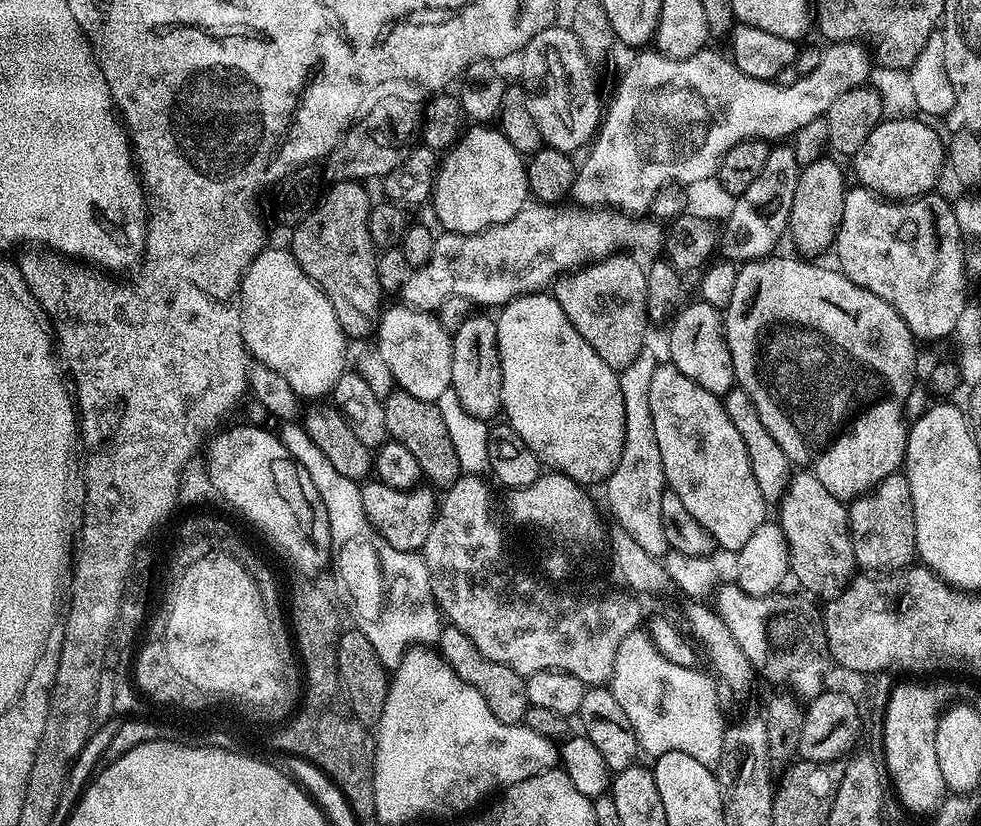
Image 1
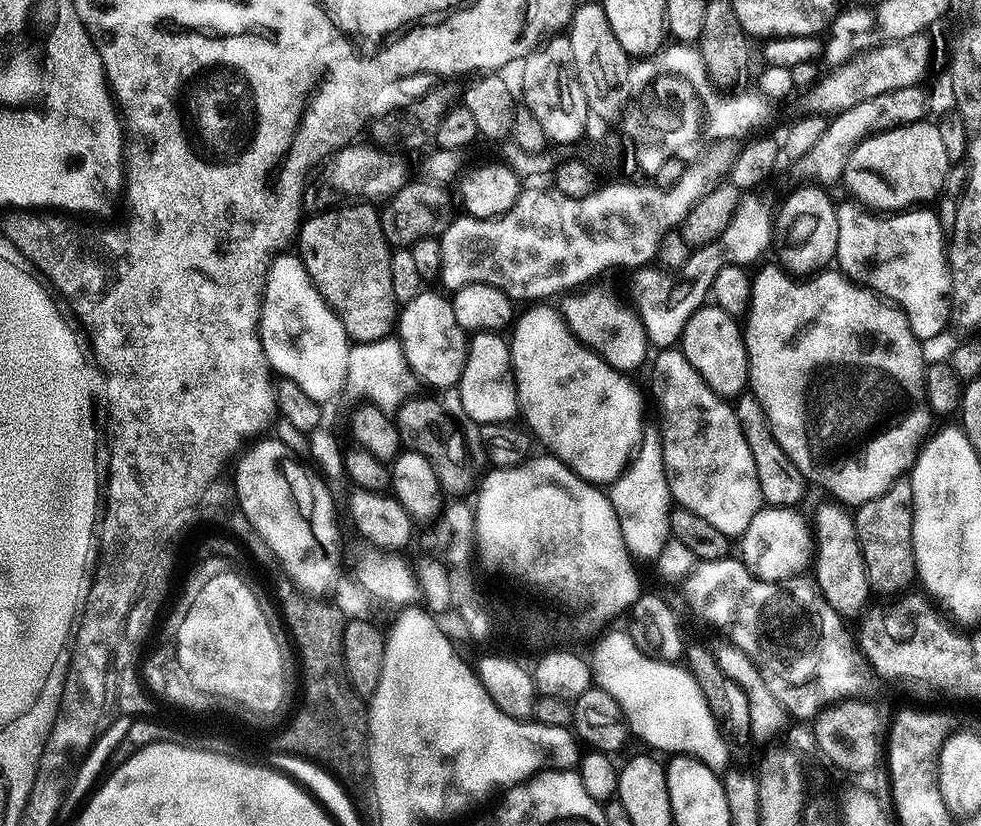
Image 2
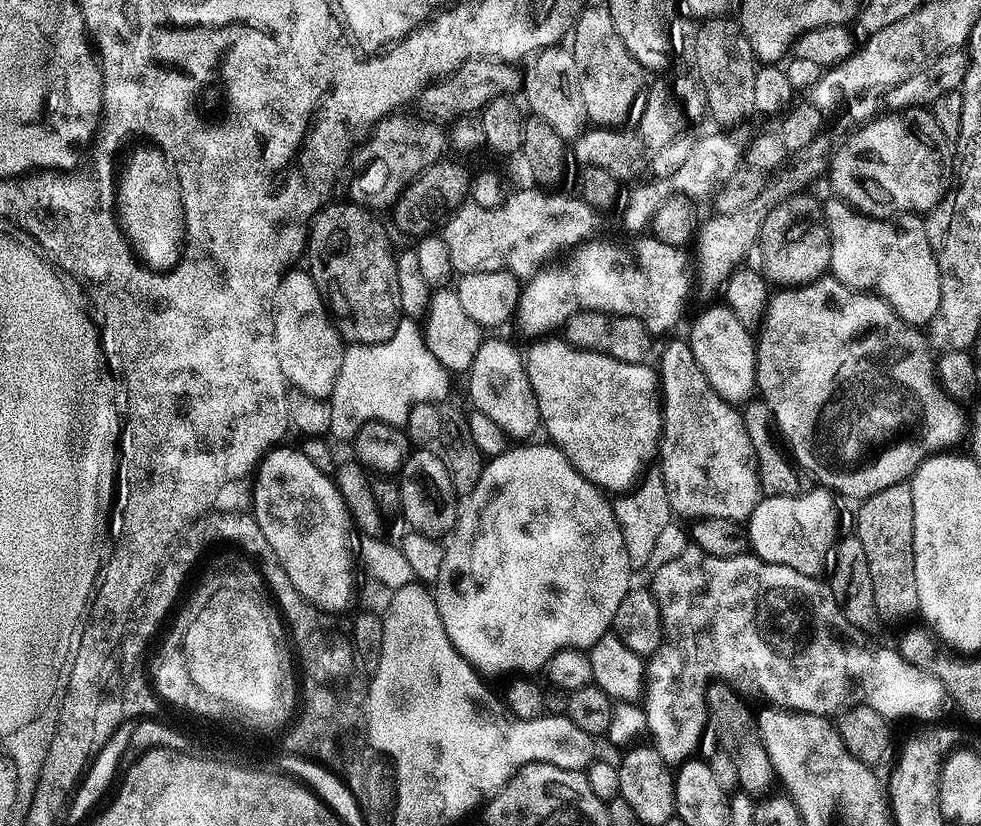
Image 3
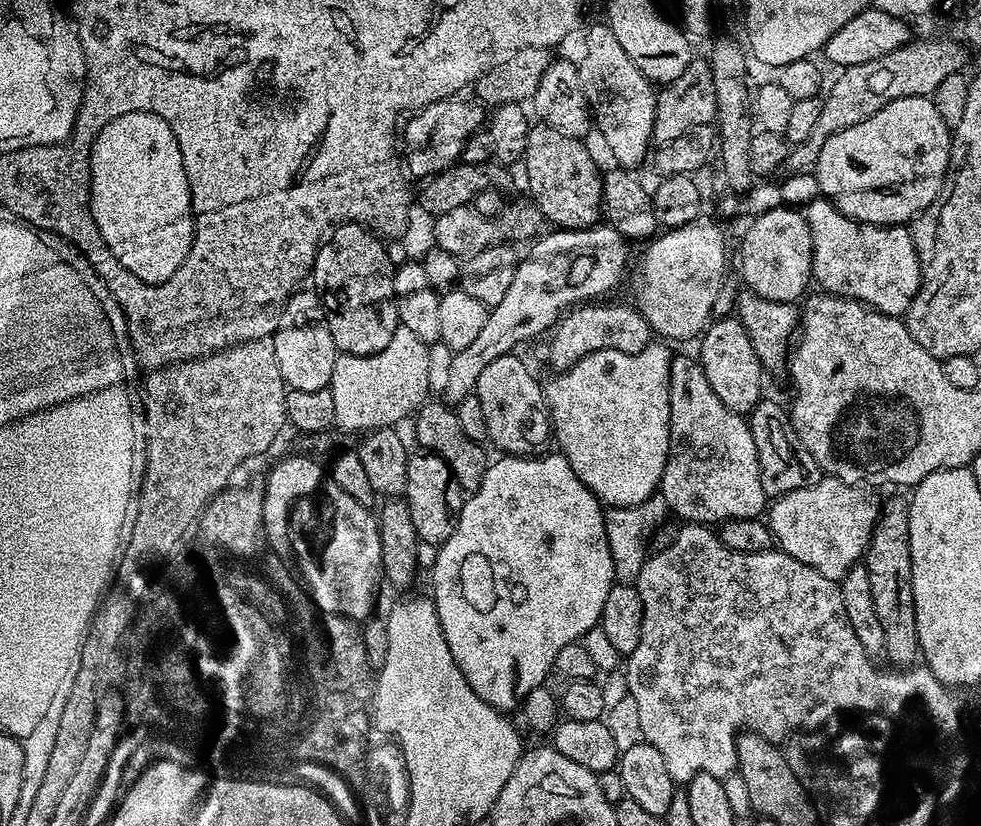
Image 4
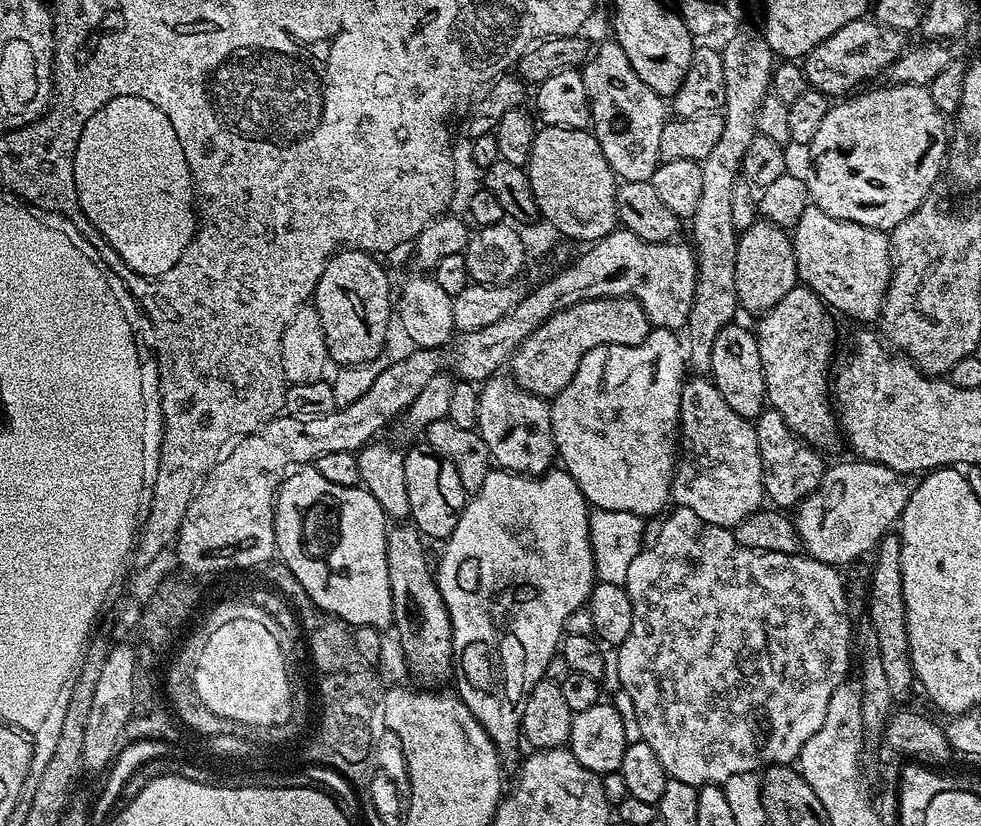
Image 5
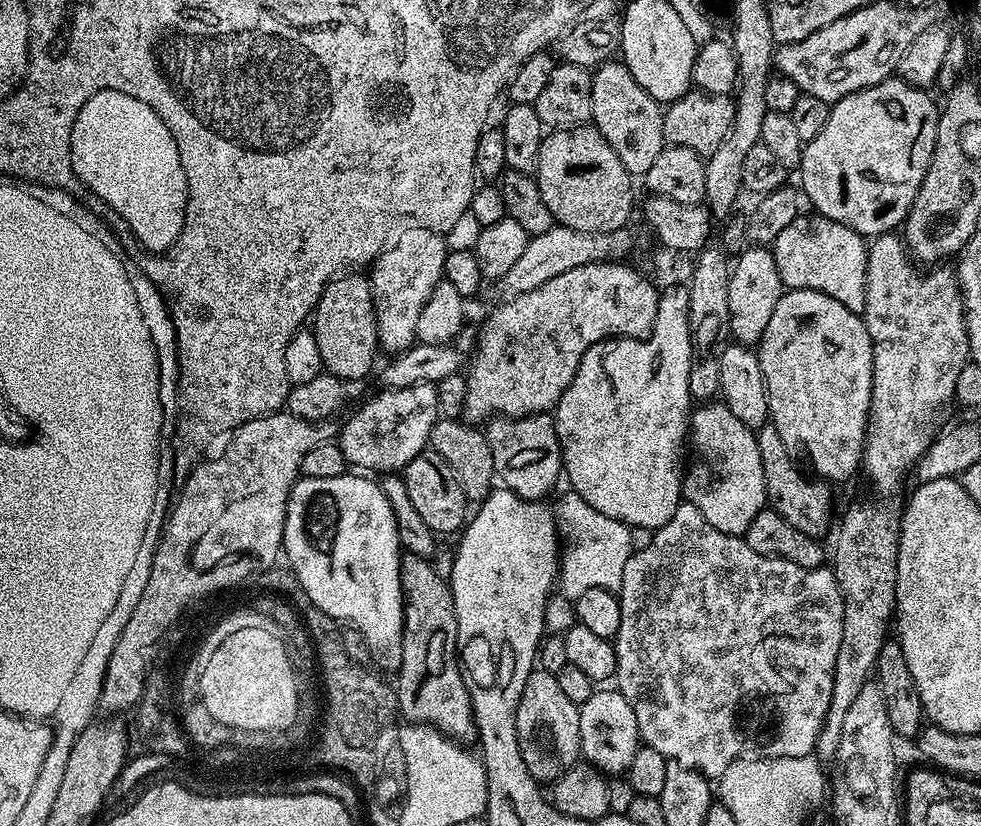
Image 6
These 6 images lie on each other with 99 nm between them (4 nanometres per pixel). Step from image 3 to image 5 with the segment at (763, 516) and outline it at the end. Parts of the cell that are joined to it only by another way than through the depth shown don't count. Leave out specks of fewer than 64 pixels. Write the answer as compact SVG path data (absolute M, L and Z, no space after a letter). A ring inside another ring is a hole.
M852 458L849 464L836 464L825 467L824 477L818 487L806 497L795 509L794 523L800 536L800 547L812 559L841 566L852 564L859 556L873 551L883 536L893 531L894 525L904 512L906 502L910 498L914 487L913 481L905 473L895 472L881 464L874 464L869 460Z

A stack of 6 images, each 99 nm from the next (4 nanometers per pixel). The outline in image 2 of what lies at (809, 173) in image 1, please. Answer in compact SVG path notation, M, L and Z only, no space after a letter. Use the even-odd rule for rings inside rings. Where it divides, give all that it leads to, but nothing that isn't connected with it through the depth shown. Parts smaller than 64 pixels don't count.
M796 186L796 189L785 198L780 212L778 208L774 216L774 253L776 252L777 256L775 259L789 273L800 278L827 269L836 258L836 204L824 192L827 191L820 186Z

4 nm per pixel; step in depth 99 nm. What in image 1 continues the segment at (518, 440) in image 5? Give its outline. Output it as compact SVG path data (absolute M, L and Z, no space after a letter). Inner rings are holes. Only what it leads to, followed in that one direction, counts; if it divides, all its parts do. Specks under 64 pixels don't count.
M469 315L467 320L454 329L452 336L452 386L458 402L467 414L485 422L501 411L502 370L500 351L496 345L496 322L490 315Z

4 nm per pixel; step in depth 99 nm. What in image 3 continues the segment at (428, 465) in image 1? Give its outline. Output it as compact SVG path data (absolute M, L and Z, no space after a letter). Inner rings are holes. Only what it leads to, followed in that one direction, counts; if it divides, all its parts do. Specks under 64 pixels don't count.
M426 401L424 404L415 405L410 410L406 431L408 439L416 448L430 450L446 466L446 474L450 474L450 482L454 486L457 497L463 498L478 486L482 478L482 470L486 458L474 446L474 438L470 438L470 430L465 413L451 408L448 402L436 403Z

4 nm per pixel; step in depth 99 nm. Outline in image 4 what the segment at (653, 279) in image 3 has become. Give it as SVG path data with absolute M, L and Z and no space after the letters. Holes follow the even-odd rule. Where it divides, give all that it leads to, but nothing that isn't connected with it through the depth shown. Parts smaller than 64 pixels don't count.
M600 222L593 228L549 231L525 256L523 253L519 257L509 289L506 290L501 302L491 307L481 333L468 346L450 356L451 360L444 378L444 396L442 396L446 404L458 405L462 398L471 395L476 389L479 375L486 366L494 362L495 358L507 356L513 353L516 350L515 347L522 342L544 331L547 333L571 306L605 297L602 295L614 289L629 271L629 241L625 240L623 234L614 230L607 222Z

